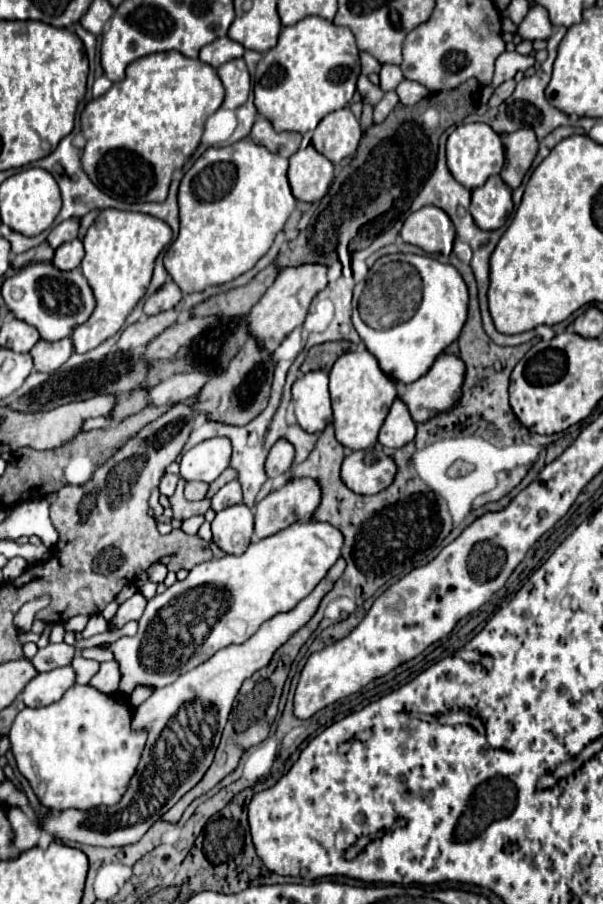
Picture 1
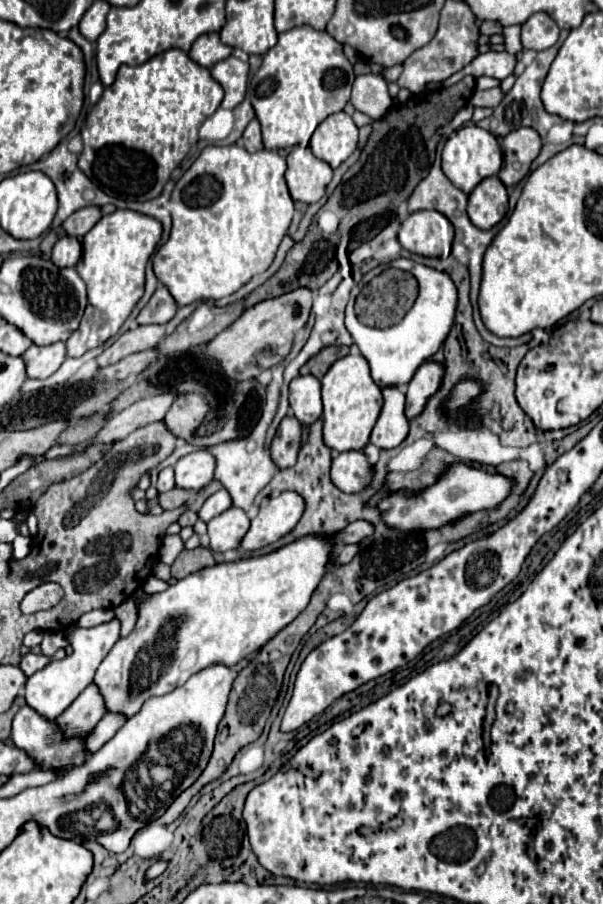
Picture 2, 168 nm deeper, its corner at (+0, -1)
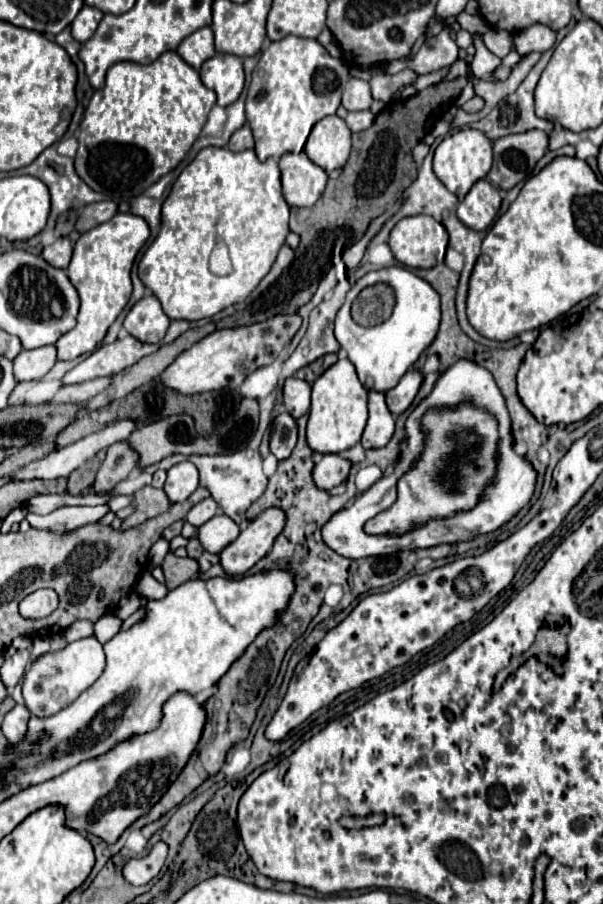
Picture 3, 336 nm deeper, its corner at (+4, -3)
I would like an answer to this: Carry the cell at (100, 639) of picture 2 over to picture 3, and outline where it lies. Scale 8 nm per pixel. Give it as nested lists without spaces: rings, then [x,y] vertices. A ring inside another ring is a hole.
[[[81,638],[77,642],[69,642],[65,648],[57,652],[41,654],[37,660],[29,664],[23,676],[23,698],[25,706],[31,714],[45,718],[53,716],[59,710],[67,708],[83,690],[87,690],[105,668],[105,652],[97,638]]]

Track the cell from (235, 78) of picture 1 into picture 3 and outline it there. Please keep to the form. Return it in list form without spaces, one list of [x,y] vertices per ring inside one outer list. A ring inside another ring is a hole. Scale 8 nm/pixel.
[[[215,54],[201,66],[201,80],[217,94],[219,106],[233,104],[245,84],[243,60],[233,54]]]

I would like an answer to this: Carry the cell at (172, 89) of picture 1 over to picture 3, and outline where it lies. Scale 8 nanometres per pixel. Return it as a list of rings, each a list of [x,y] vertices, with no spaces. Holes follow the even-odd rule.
[[[163,52],[151,64],[117,62],[107,70],[105,88],[95,90],[89,106],[85,108],[77,130],[79,150],[75,156],[75,170],[95,192],[101,192],[113,200],[131,200],[185,158],[201,134],[213,104],[215,92],[203,86],[199,72],[191,68],[177,52]]]

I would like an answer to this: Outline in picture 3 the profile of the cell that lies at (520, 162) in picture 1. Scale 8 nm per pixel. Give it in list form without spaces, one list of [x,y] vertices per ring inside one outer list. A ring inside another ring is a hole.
[[[529,130],[523,134],[509,134],[493,142],[493,168],[485,176],[489,184],[511,190],[515,184],[527,180],[535,164],[547,152],[549,136],[543,130]]]

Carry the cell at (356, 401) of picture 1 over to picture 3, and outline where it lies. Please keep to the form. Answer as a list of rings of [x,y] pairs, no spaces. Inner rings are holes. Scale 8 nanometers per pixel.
[[[339,358],[325,370],[311,388],[311,408],[307,420],[307,444],[319,454],[339,454],[361,440],[367,422],[367,390],[357,378],[355,366],[349,358]]]

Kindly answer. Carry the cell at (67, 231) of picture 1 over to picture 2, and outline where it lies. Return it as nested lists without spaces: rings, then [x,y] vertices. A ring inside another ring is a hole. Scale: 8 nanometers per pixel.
[[[89,206],[85,210],[77,210],[77,214],[71,214],[65,222],[63,222],[63,230],[67,236],[73,238],[83,238],[93,226],[95,222],[101,218],[101,210],[97,206]]]

